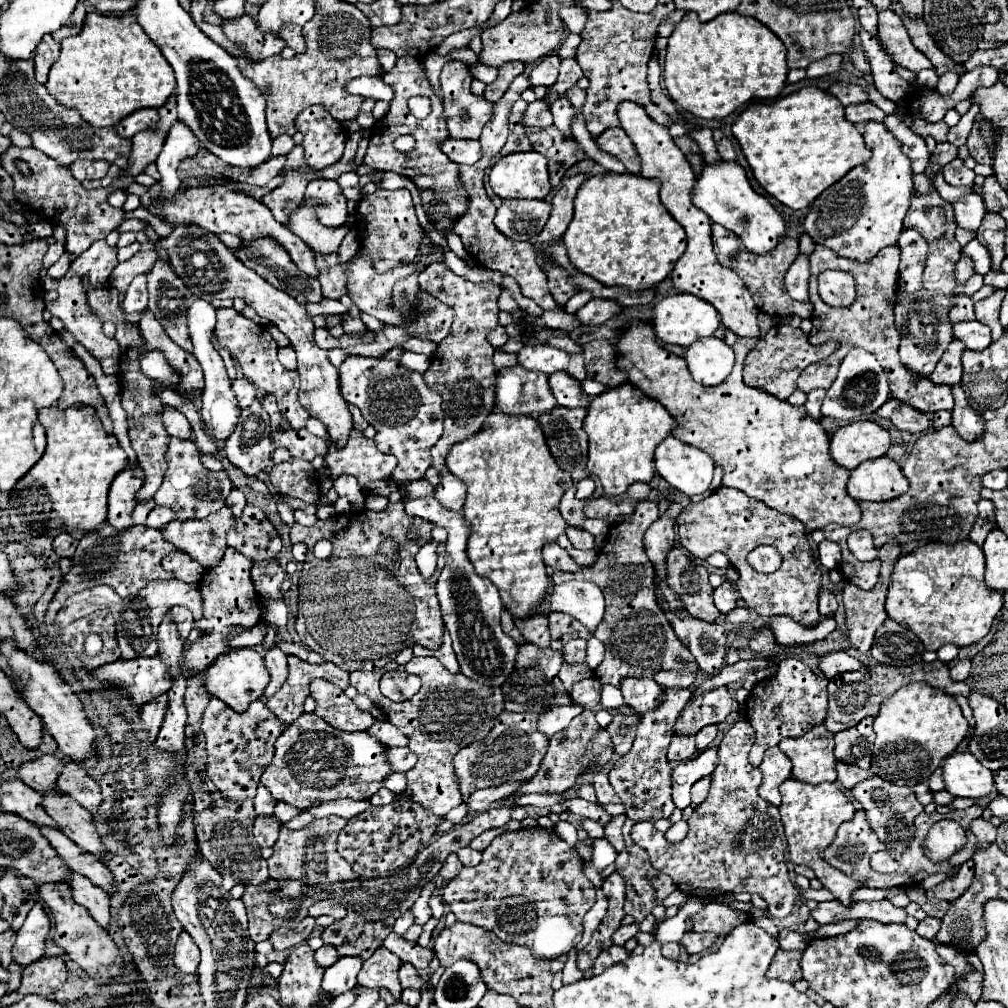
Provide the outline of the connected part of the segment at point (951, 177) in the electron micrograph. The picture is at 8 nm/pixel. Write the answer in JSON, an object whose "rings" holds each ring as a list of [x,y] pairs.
{"rings":[[[953,159],[949,165],[943,167],[943,177],[953,187],[961,187],[961,185],[971,187],[973,179],[975,179],[975,173],[971,169],[967,169],[961,159]]]}

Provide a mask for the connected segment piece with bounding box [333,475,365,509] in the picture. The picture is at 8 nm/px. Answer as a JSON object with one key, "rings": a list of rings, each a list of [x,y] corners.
{"rings":[[[349,475],[337,477],[335,483],[333,483],[333,487],[335,487],[335,491],[339,493],[339,497],[347,497],[353,507],[361,509],[361,507],[365,505],[365,497],[363,497],[361,487],[357,485],[357,479],[355,479],[355,477],[349,477]]]}

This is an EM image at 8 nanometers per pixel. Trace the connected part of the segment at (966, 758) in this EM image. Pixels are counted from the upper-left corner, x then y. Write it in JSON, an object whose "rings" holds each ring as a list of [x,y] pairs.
{"rings":[[[967,749],[951,753],[943,763],[945,791],[953,797],[979,799],[993,791],[993,771],[983,767]]]}

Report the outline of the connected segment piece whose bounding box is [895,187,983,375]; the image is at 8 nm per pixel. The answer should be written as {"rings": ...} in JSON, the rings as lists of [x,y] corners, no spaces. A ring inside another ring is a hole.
{"rings":[[[933,187],[925,197],[917,195],[913,191],[911,197],[911,207],[907,211],[907,217],[903,221],[905,229],[917,229],[921,237],[929,243],[929,257],[925,261],[925,271],[923,271],[923,285],[913,293],[913,297],[901,297],[895,307],[895,325],[901,335],[901,347],[899,355],[903,363],[919,375],[931,375],[937,361],[945,353],[947,345],[953,341],[951,333],[951,323],[949,323],[949,309],[953,307],[953,297],[955,295],[973,295],[975,291],[981,289],[983,277],[973,275],[969,277],[967,283],[957,283],[955,279],[955,263],[961,257],[961,245],[955,239],[955,217],[953,217],[953,207]]]}

